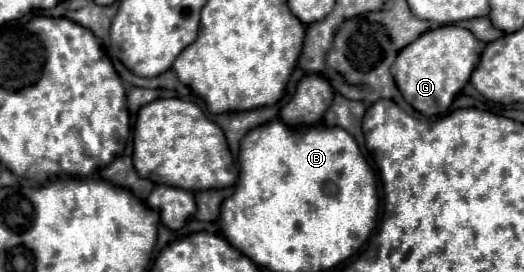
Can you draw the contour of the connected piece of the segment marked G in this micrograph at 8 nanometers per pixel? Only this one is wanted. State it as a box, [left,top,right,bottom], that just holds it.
[392,24,484,116]

